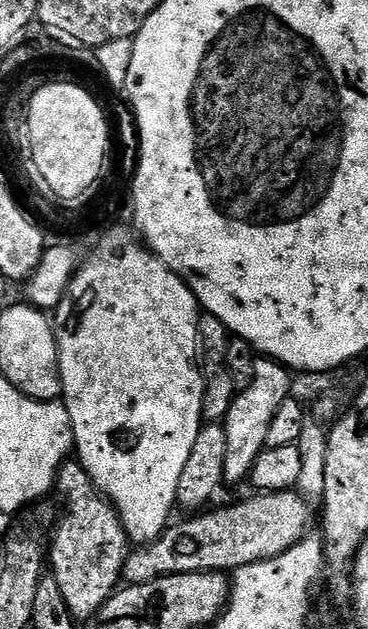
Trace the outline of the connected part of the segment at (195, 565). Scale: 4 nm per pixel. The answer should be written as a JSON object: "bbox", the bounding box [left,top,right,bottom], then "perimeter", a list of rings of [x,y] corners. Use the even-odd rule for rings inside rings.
{"bbox":[123,490,315,585],"perimeter":[[[296,490],[291,491],[271,491],[268,493],[257,493],[252,496],[254,499],[249,499],[246,503],[239,503],[235,507],[223,507],[219,511],[208,510],[206,513],[197,513],[189,519],[186,523],[174,522],[172,525],[166,527],[165,532],[161,534],[154,541],[148,545],[138,546],[136,549],[130,550],[129,555],[125,558],[125,569],[123,572],[123,579],[126,584],[132,585],[134,583],[150,583],[159,577],[167,577],[168,575],[178,575],[179,573],[199,573],[200,571],[220,571],[222,573],[232,573],[237,571],[243,565],[251,565],[259,561],[267,561],[271,557],[279,557],[279,553],[287,553],[287,549],[291,549],[291,545],[295,545],[300,539],[304,539],[306,535],[310,534],[312,525],[315,523],[315,515],[313,519],[313,511],[310,500],[304,499]]]}

